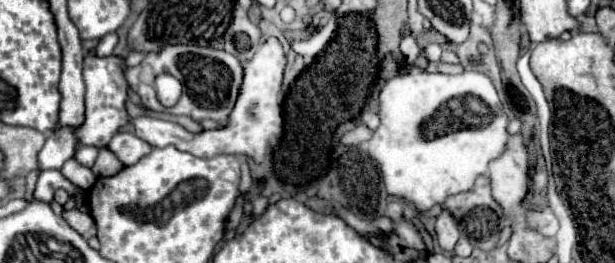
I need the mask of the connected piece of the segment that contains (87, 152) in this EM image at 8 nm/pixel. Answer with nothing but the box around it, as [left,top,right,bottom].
[75,147,97,167]

